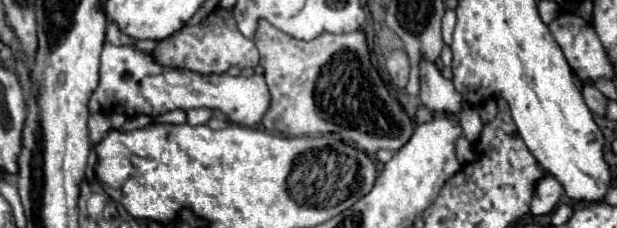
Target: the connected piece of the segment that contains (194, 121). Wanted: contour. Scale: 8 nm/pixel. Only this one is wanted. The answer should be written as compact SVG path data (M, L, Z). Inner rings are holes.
M189 109L187 111L187 123L189 125L203 125L211 119L211 109Z

